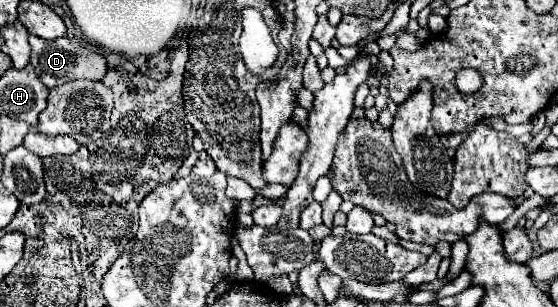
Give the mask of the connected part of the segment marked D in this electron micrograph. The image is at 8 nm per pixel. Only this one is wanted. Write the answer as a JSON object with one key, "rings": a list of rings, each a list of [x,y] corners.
{"rings":[[[29,35],[29,45],[31,45],[31,65],[35,67],[35,73],[47,87],[57,87],[67,81],[75,79],[91,79],[91,81],[101,81],[107,73],[107,61],[103,55],[89,51],[85,47],[75,45],[67,37],[55,39],[55,41],[45,41],[41,37]]]}

